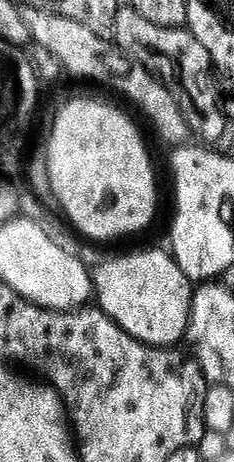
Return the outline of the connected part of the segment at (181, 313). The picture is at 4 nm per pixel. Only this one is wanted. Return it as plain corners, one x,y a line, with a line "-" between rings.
169,251
130,252
104,261
93,269
92,275
97,307
132,334
132,338
155,348
169,348
185,337
194,288

